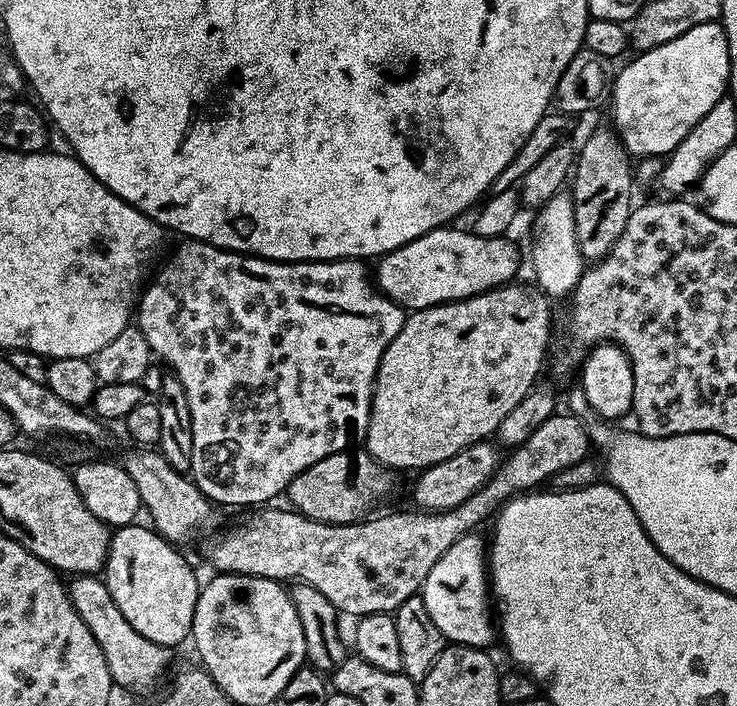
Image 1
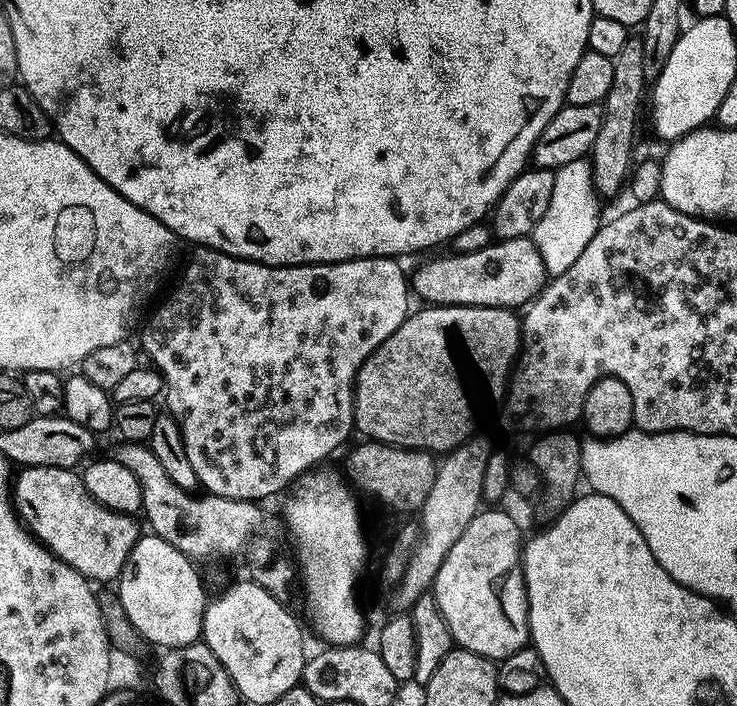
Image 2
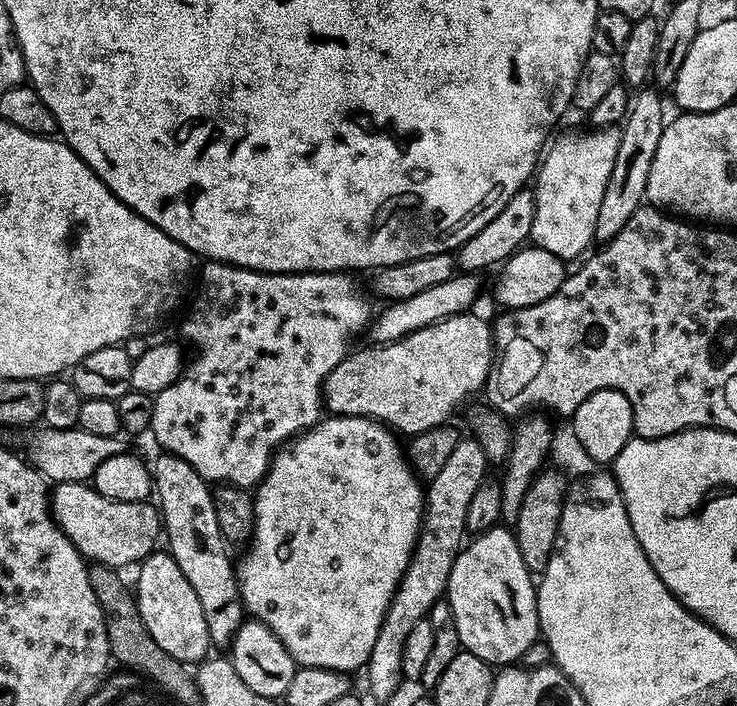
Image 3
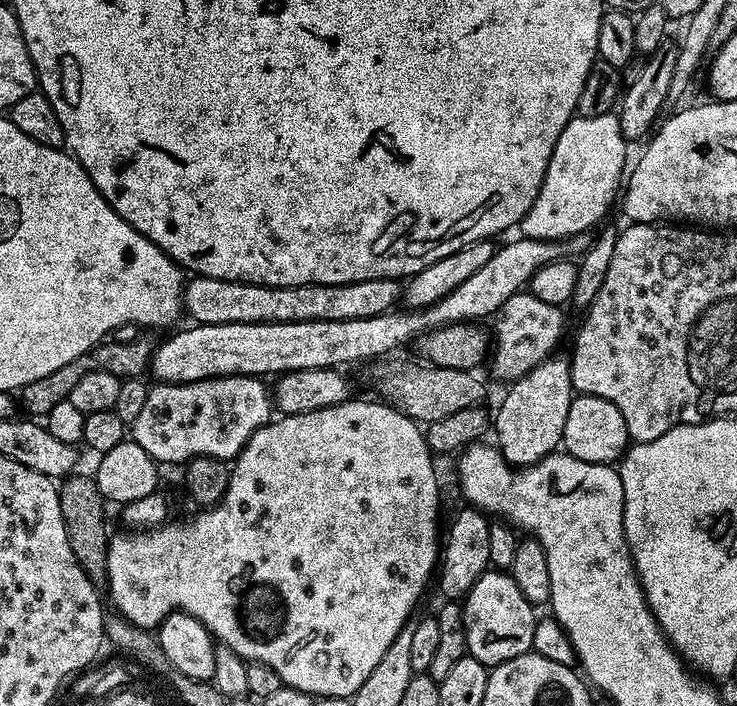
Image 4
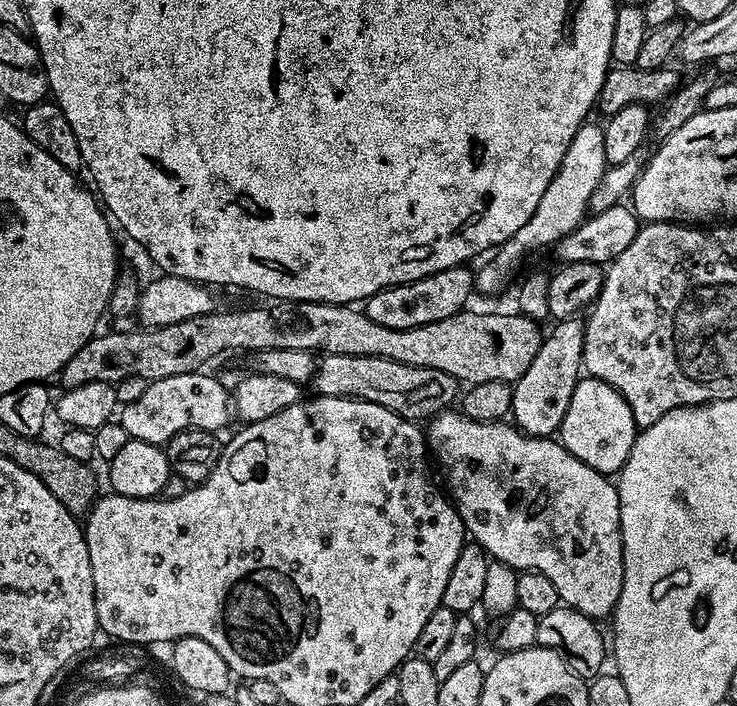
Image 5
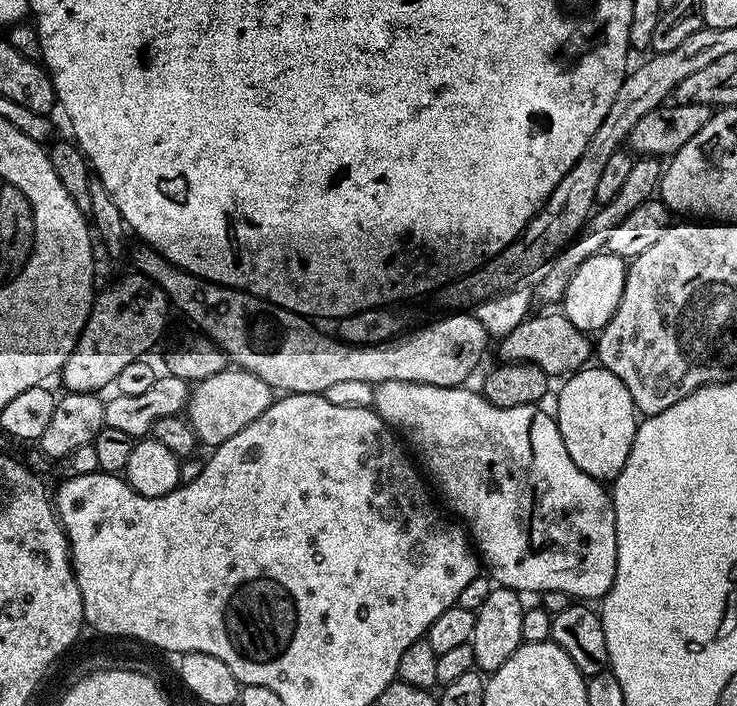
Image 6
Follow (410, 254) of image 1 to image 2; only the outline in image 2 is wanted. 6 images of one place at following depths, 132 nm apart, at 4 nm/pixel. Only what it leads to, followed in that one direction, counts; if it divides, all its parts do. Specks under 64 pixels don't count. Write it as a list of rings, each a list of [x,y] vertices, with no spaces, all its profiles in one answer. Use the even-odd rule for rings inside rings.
[[[527,236],[497,239],[473,253],[452,250],[448,254],[449,256],[429,255],[429,260],[418,265],[416,273],[411,273],[411,291],[415,295],[417,292],[424,299],[421,301],[425,305],[457,304],[516,310],[535,300],[546,283],[542,254],[538,254],[538,246]]]

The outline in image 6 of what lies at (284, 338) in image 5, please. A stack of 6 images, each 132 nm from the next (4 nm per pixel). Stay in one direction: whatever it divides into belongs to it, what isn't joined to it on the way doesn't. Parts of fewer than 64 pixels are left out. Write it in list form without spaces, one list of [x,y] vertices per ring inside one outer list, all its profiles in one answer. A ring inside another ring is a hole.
[[[548,310],[545,316],[529,315],[510,334],[498,341],[499,359],[504,362],[519,362],[538,366],[549,378],[567,378],[579,368],[585,367],[593,359],[594,344],[589,333],[578,330],[574,322],[570,322],[559,311]]]

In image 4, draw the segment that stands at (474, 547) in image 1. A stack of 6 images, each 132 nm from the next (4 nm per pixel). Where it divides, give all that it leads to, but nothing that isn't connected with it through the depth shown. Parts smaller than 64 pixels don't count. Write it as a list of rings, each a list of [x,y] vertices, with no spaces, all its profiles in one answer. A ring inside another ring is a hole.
[[[507,571],[484,572],[464,597],[462,607],[468,643],[467,655],[478,658],[478,662],[495,666],[532,651],[538,612],[518,590],[516,581]]]

